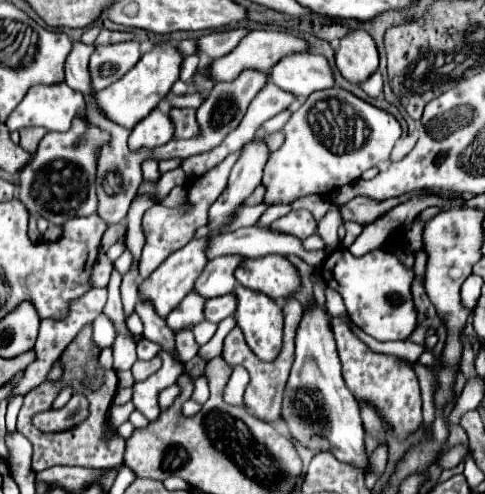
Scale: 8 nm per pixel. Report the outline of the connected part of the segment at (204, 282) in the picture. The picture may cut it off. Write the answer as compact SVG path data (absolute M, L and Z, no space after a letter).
M218 256L216 260L210 260L202 276L196 280L194 290L206 298L232 292L236 288L234 270L242 264L242 260L246 258L244 256Z

